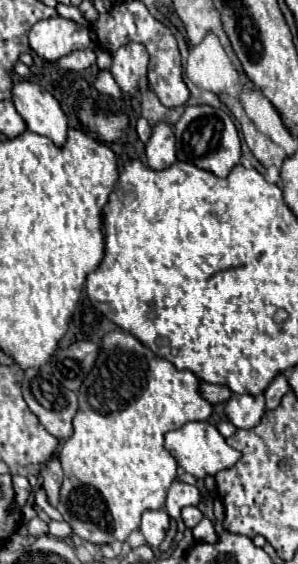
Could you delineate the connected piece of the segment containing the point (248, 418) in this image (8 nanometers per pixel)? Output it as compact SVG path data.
M233 394L225 406L225 414L229 422L237 428L253 428L259 424L265 412L265 398L263 394Z

